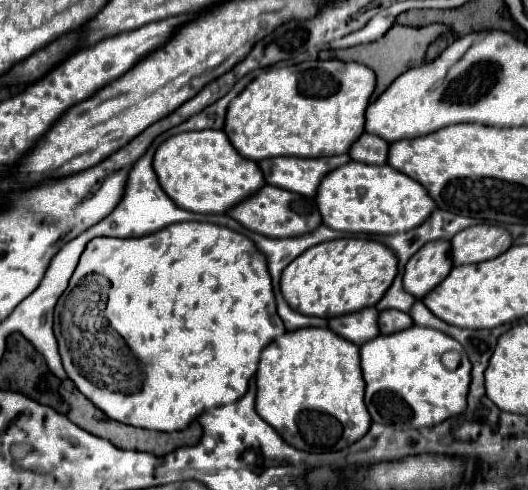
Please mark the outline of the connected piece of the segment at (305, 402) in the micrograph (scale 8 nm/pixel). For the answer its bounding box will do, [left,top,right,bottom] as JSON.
[257,327,371,453]

